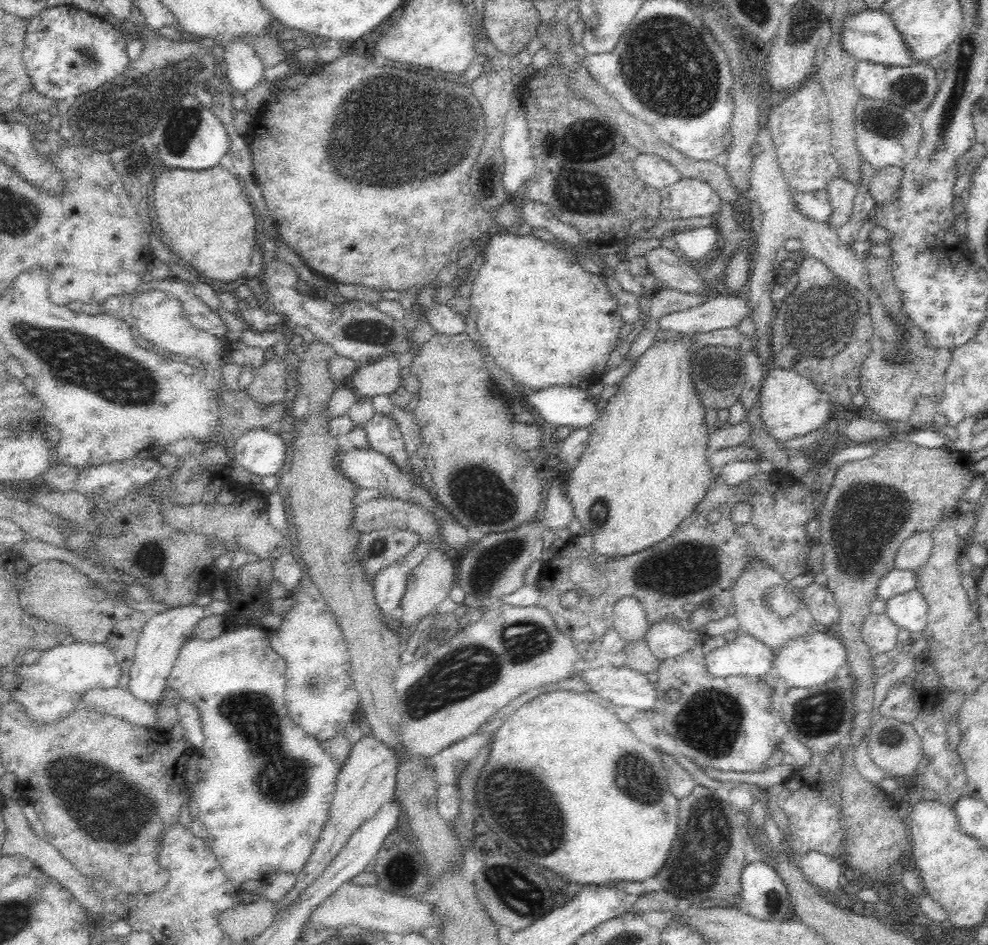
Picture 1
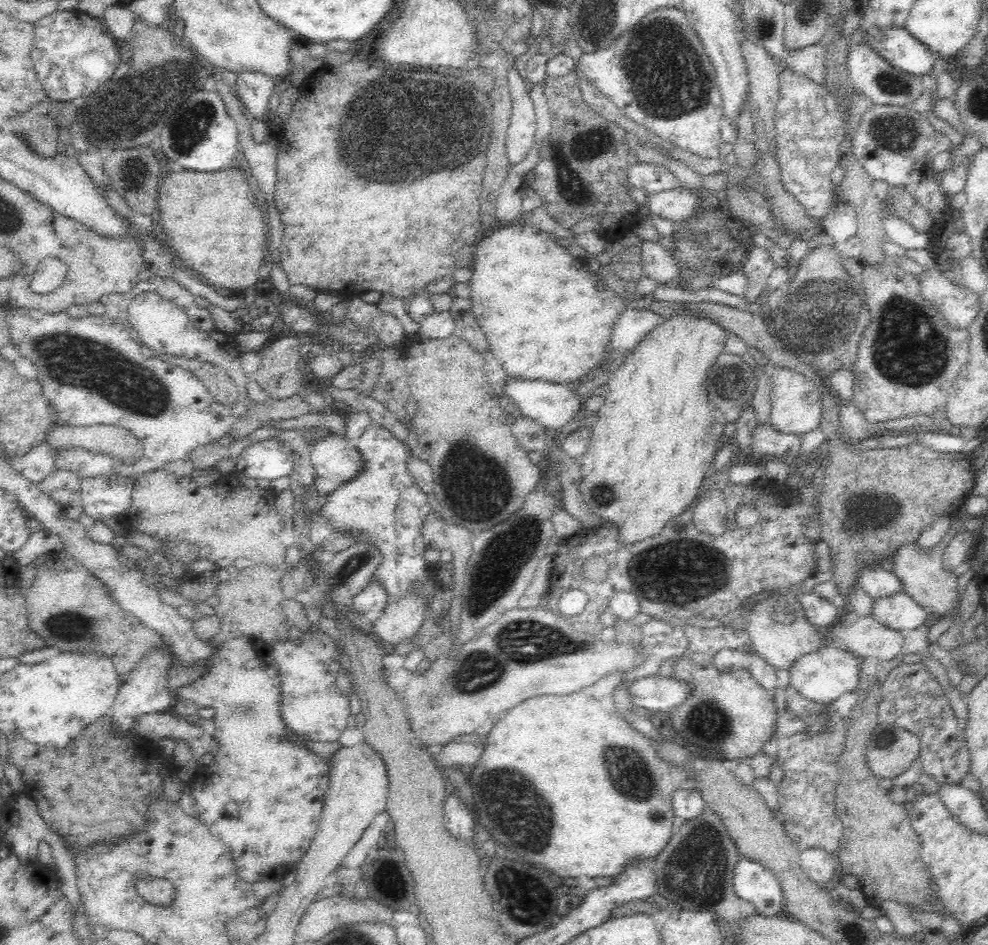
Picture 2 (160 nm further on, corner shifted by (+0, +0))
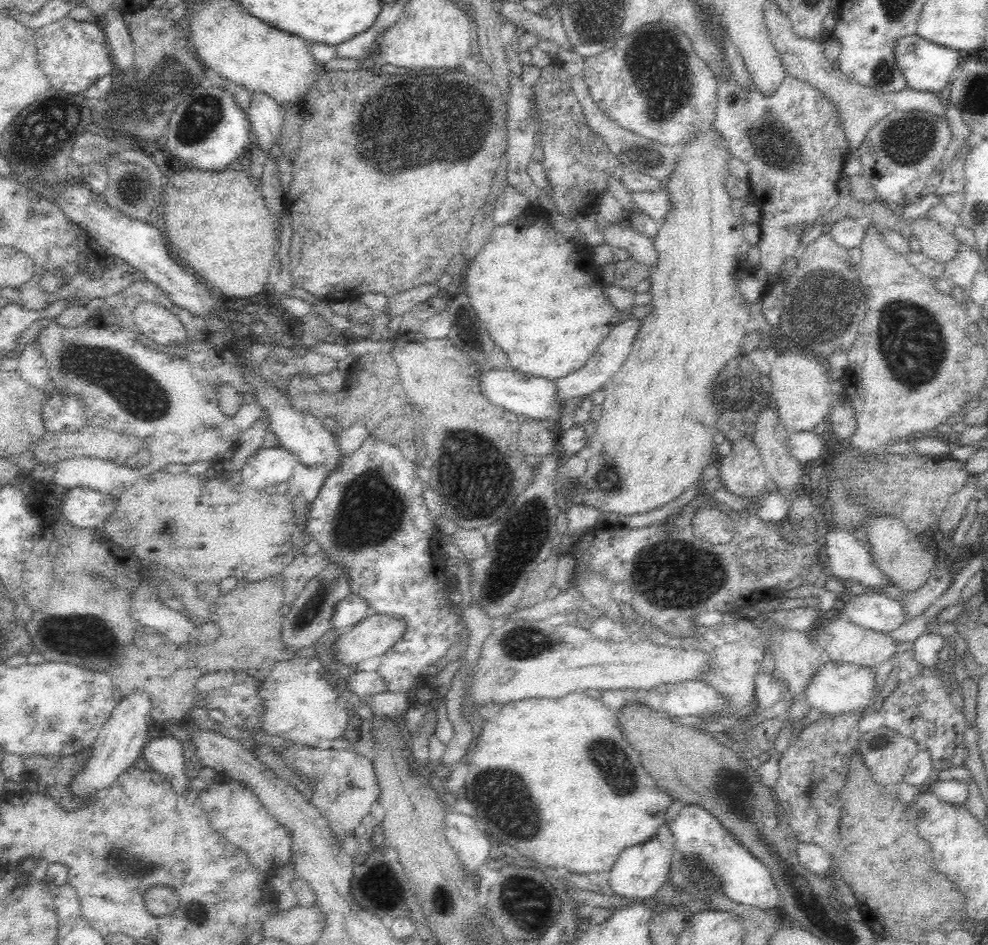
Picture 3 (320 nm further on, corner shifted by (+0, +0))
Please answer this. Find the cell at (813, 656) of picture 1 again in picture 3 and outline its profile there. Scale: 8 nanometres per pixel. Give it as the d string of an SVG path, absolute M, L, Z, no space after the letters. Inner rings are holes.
M825 663L824 667L812 677L805 690L805 699L813 708L818 708L818 713L824 716L832 716L840 713L860 713L863 710L874 707L878 701L878 689L875 688L874 670L868 667L860 667L855 664Z

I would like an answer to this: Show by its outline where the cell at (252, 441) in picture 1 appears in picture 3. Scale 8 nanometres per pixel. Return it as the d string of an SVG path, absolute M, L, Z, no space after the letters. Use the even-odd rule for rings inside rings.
M260 447L241 468L242 481L251 489L268 490L292 479L299 458L284 447Z

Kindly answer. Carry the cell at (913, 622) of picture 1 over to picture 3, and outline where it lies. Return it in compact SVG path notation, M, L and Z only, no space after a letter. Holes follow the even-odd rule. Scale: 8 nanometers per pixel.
M839 579L842 590L836 592L841 617L881 633L896 630L904 624L902 605L883 591L866 591L852 579Z

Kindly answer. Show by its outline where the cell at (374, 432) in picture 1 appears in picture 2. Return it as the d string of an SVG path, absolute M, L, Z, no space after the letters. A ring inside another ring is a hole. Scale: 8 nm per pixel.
M372 424L370 425L362 436L357 439L358 453L362 457L362 470L358 470L358 474L354 474L354 478L350 478L344 484L338 484L336 488L326 494L326 504L319 507L318 513L327 519L330 526L334 528L334 532L341 532L341 534L355 534L354 543L368 543L378 547L378 553L382 553L382 562L376 566L374 576L382 588L386 589L386 593L390 600L397 600L397 598L408 597L408 593L416 593L417 597L422 597L426 603L426 618L424 622L418 626L418 630L414 632L411 641L406 643L398 643L395 647L394 654L406 658L408 654L415 649L422 649L441 635L444 630L438 625L438 620L430 615L432 608L430 604L436 591L436 566L431 566L425 559L425 550L427 544L424 542L422 532L423 517L431 512L430 504L428 503L427 494L417 485L411 472L407 467L407 453L406 444L398 441L398 439L386 428Z

